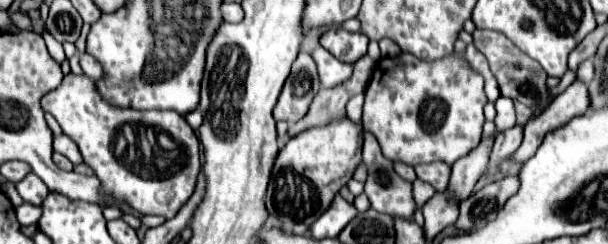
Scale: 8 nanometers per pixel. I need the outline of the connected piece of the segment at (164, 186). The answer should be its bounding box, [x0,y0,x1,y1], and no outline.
[42,73,200,219]

